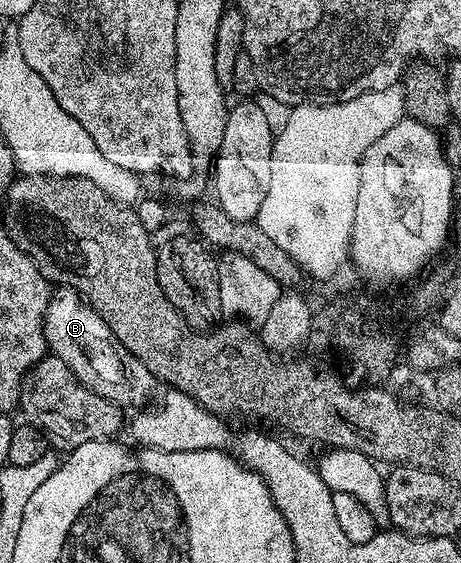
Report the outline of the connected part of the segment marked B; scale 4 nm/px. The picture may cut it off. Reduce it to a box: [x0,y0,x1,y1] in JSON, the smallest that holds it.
[45,287,150,406]

